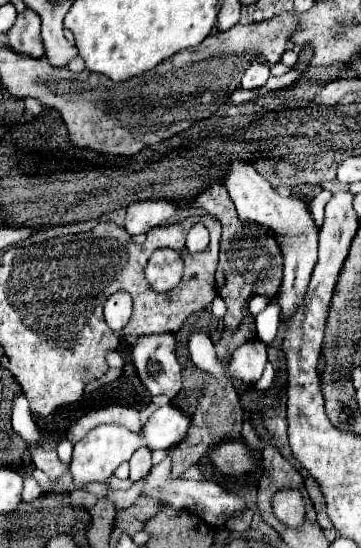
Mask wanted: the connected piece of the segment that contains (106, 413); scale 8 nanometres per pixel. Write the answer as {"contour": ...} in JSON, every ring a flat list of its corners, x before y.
{"contour":[[107,406,101,410,95,410,87,416,83,416,77,424,73,424,69,428,69,438,71,442,79,442,79,438,83,434,87,434,91,428,99,426,99,424,119,424,131,430,132,432,140,432,143,427,143,422,139,420,139,412,125,408,125,406]]}

